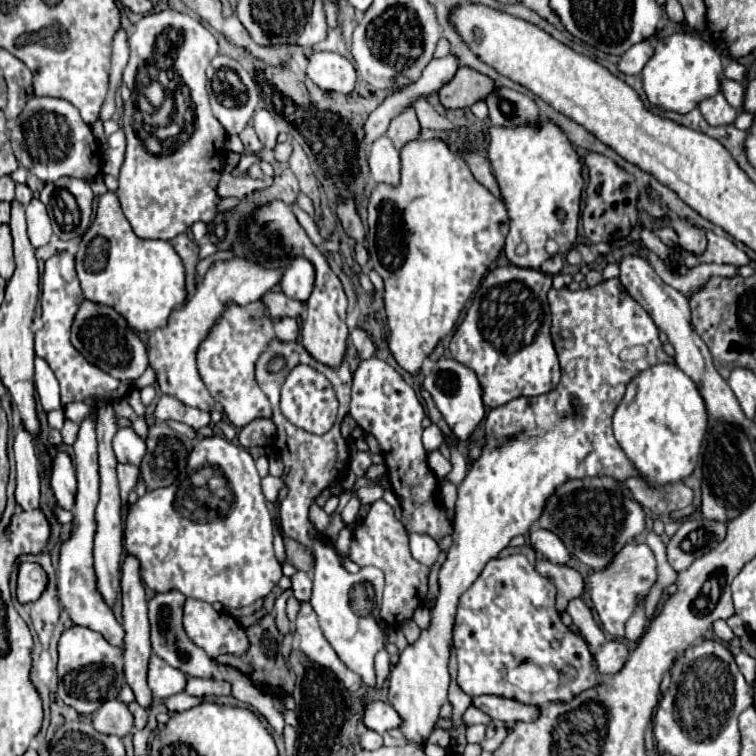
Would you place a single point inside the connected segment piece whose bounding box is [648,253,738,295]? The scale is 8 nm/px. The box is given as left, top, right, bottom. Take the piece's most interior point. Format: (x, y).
(695, 278)

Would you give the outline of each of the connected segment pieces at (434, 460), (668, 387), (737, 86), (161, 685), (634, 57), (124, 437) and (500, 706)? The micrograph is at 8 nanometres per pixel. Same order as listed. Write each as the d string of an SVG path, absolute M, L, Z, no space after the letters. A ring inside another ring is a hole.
M432 451L432 453L428 455L428 465L430 465L430 469L432 469L440 479L442 479L442 477L446 477L446 475L450 473L450 469L452 469L450 461L448 461L448 459L444 459L440 451Z
M658 363L644 371L640 371L626 387L626 395L620 401L614 413L614 437L628 455L628 459L636 465L640 475L650 485L666 485L674 483L676 479L686 479L692 475L700 459L702 439L708 429L708 415L704 401L698 393L694 381L680 371L676 363Z
M722 79L720 91L724 93L726 101L728 101L736 111L742 109L742 99L744 99L744 85L742 85L742 83L732 81L732 79Z
M152 655L148 667L148 685L154 697L172 697L184 691L186 675L180 673L180 669L172 669L162 657Z
M642 41L642 43L636 43L632 45L618 61L618 71L624 73L624 75L638 75L644 65L648 63L648 59L652 57L654 53L654 47L648 43L648 41Z
M126 427L126 429L118 429L116 437L114 437L114 455L118 459L118 463L130 463L130 465L140 465L142 457L146 453L146 443L144 439L140 439L134 429Z
M480 695L474 699L474 705L484 713L488 713L492 719L500 719L506 723L536 721L536 717L540 715L538 705L524 705L516 699L506 699L496 695Z

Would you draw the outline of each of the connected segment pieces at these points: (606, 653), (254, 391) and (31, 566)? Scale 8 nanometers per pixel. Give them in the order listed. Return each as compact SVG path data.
M606 641L594 655L596 671L602 675L618 673L628 659L628 647L622 641Z
M254 301L248 305L228 303L222 317L206 335L204 359L200 355L198 371L202 375L206 389L218 403L222 403L224 413L234 427L244 427L258 417L272 417L270 401L254 379L254 365L258 355L264 351L266 343L274 337L278 337L280 341L296 341L298 321L294 317L268 317L264 301Z
M20 563L18 567L18 589L16 597L20 603L36 601L46 589L46 573L38 563Z

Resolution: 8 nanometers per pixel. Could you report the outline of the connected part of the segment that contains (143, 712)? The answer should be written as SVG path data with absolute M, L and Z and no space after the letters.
M136 701L134 703L130 703L128 705L128 709L130 709L130 713L134 715L134 727L140 731L140 729L144 729L146 727L146 721L148 721L148 709L144 709L144 707L140 707Z

